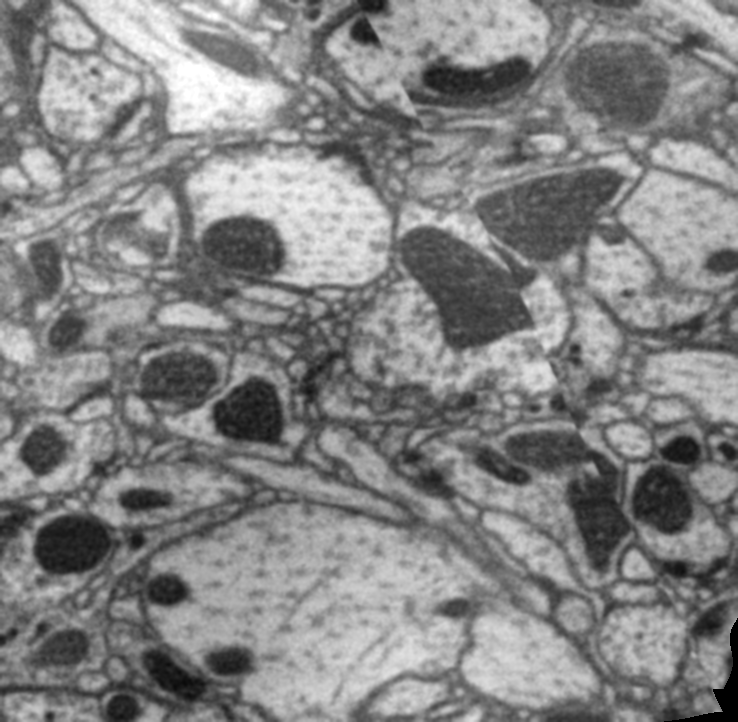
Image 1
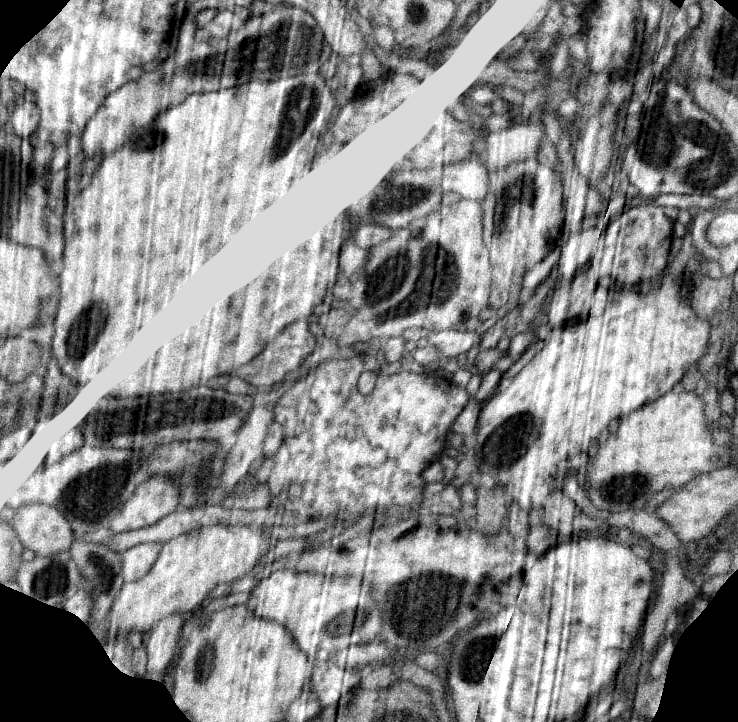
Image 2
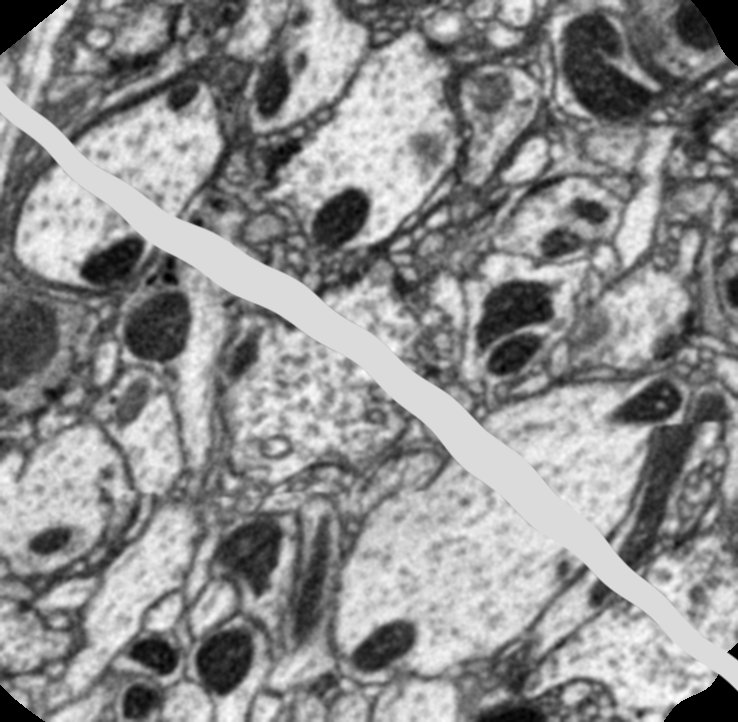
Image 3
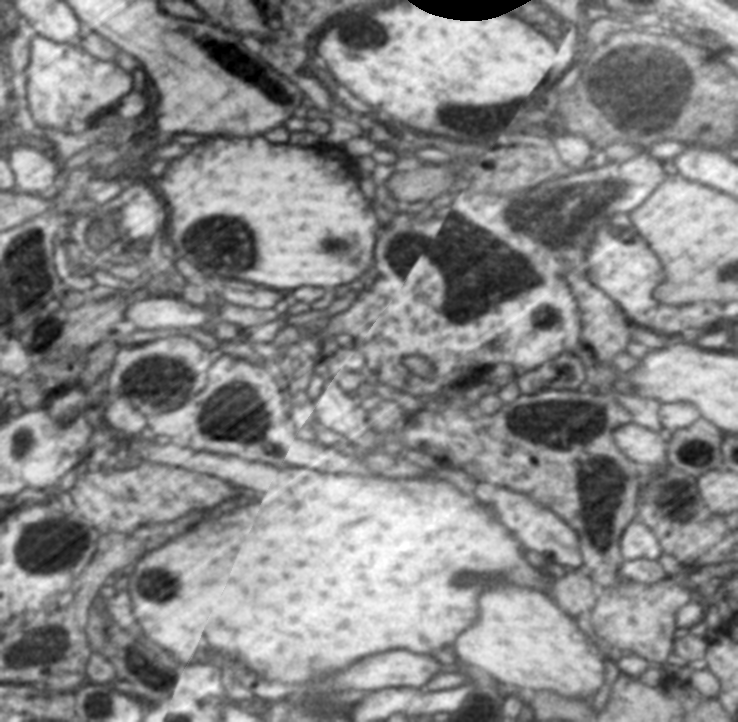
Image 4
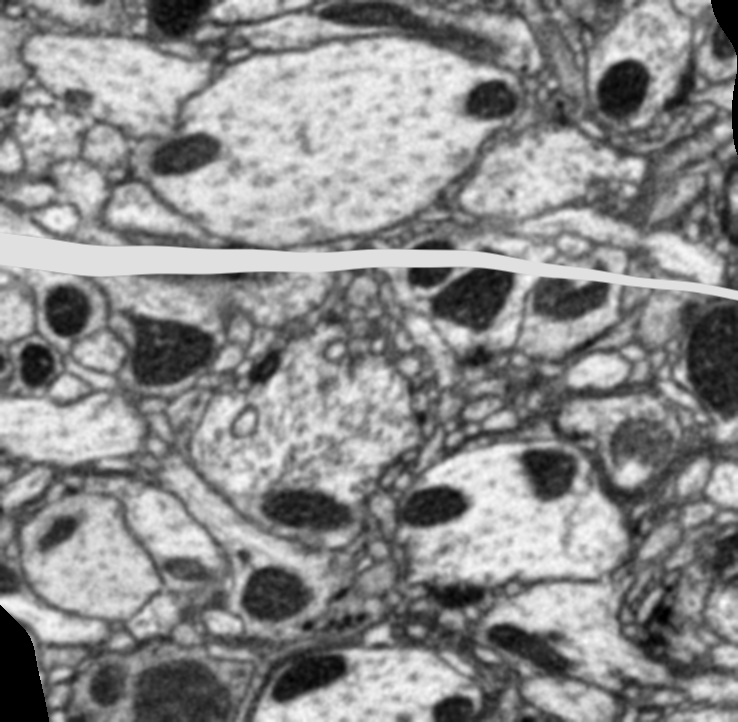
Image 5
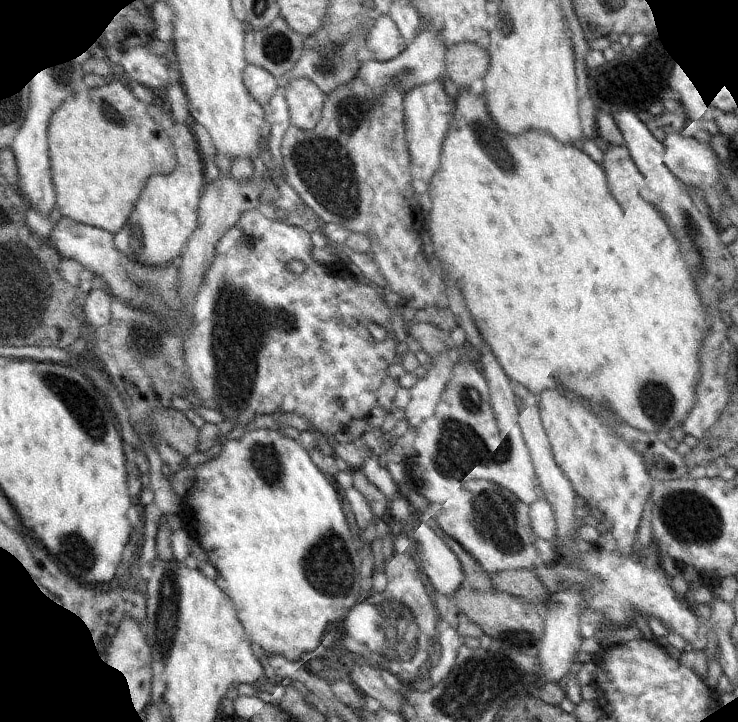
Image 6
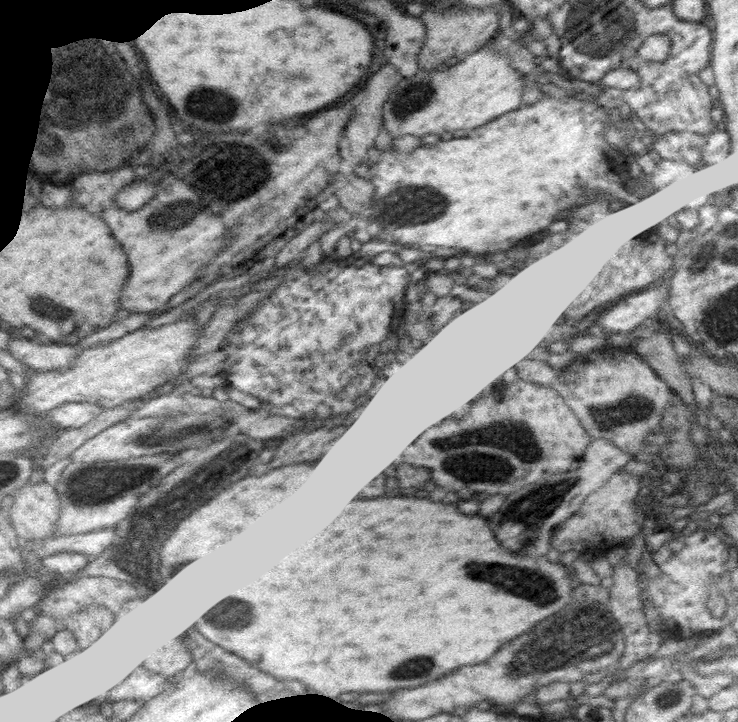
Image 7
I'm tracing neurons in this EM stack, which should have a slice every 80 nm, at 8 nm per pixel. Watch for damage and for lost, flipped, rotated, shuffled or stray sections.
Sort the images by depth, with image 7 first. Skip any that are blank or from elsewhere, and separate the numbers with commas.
7, 2, 3, 5, 6, 4, 1

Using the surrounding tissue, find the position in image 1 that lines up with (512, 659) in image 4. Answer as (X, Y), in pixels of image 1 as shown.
(517, 688)

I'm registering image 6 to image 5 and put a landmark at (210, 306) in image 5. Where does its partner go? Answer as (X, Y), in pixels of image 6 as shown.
(380, 199)

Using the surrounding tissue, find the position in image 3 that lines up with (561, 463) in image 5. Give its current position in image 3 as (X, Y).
(436, 146)

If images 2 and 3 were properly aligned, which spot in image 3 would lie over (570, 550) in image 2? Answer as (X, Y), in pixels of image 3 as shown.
(210, 162)

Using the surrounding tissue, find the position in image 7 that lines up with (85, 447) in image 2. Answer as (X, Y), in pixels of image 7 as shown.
(120, 521)

